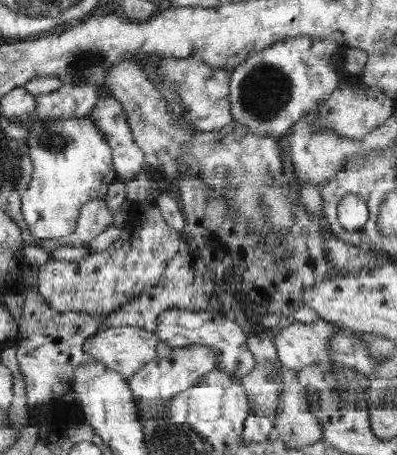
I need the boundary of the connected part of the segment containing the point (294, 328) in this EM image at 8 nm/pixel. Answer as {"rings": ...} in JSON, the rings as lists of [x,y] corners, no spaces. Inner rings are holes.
{"rings":[[[324,318],[304,323],[295,321],[281,328],[273,336],[274,347],[281,365],[288,370],[300,371],[306,366],[336,367],[328,359],[328,337],[337,333],[337,327]]]}

